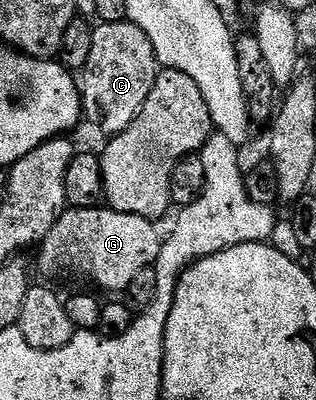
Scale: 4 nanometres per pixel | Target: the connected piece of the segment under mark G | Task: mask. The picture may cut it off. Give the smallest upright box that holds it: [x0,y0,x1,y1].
[39,207,163,292]

